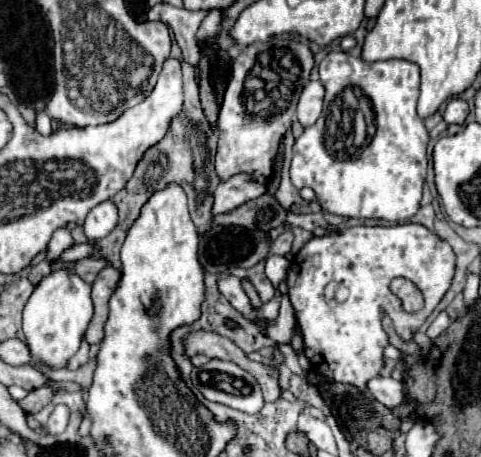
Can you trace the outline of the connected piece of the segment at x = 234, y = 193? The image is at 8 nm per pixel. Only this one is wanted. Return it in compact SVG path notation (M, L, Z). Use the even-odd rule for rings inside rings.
M234 175L232 179L220 183L214 191L214 203L212 203L212 215L230 213L242 203L256 199L258 195L266 193L266 185L250 183L246 175Z

